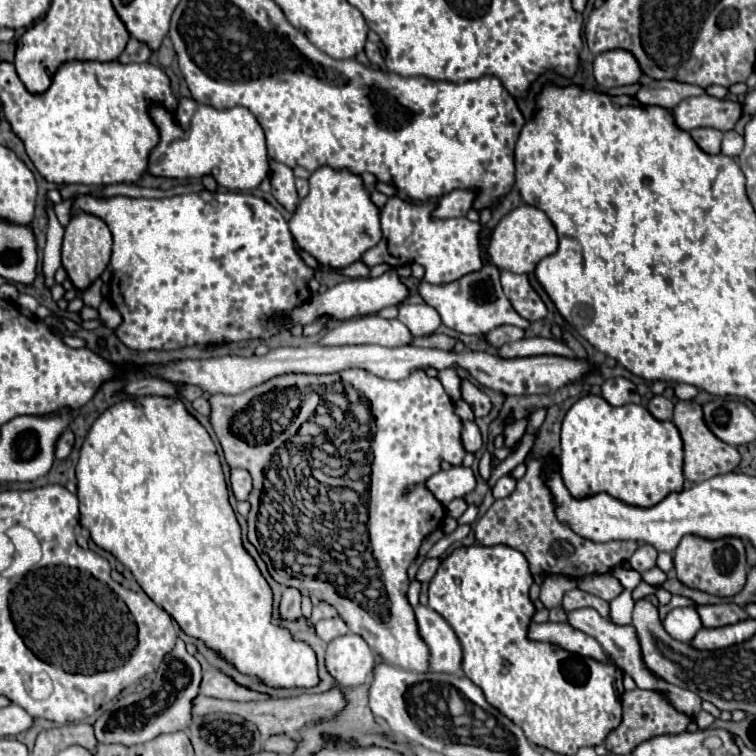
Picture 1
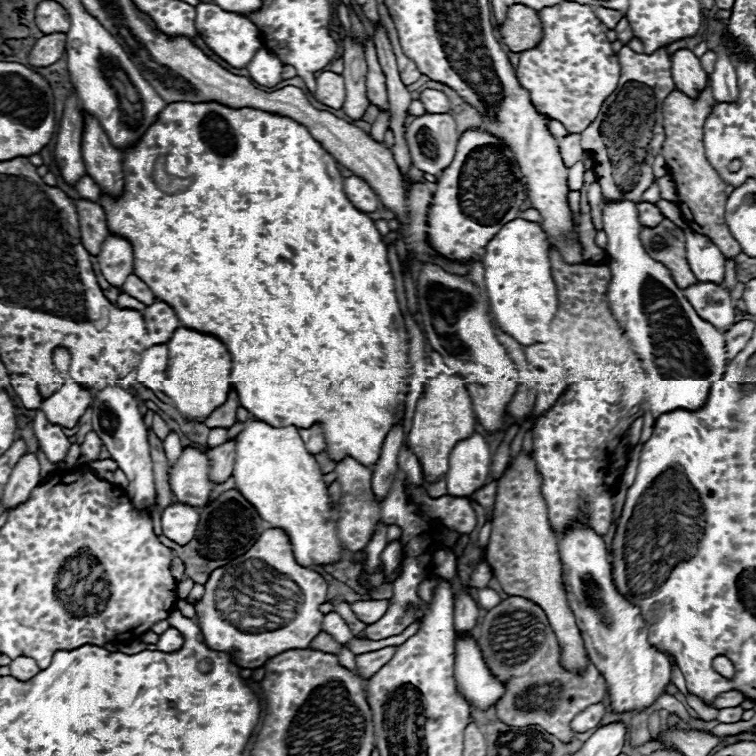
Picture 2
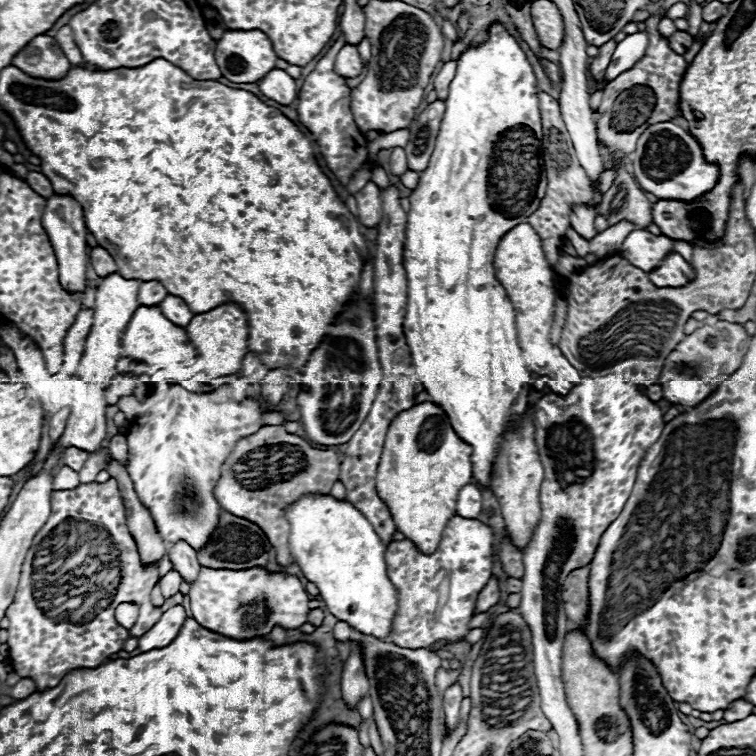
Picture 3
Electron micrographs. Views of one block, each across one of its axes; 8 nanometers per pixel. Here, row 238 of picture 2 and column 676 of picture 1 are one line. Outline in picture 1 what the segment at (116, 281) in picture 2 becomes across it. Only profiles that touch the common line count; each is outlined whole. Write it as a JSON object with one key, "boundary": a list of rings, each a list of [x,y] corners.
{"boundary":[[[696,96],[682,100],[676,108],[672,108],[674,122],[680,130],[694,130],[702,126],[710,126],[716,130],[734,130],[738,122],[742,106],[730,100],[718,100],[714,96]]]}

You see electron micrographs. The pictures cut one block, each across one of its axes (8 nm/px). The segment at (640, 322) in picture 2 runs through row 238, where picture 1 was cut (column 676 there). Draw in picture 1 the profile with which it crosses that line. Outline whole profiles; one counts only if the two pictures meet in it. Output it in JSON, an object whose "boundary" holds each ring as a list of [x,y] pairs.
{"boundary":[[[674,608],[662,624],[664,630],[678,642],[690,642],[702,628],[700,616],[694,608]]]}

